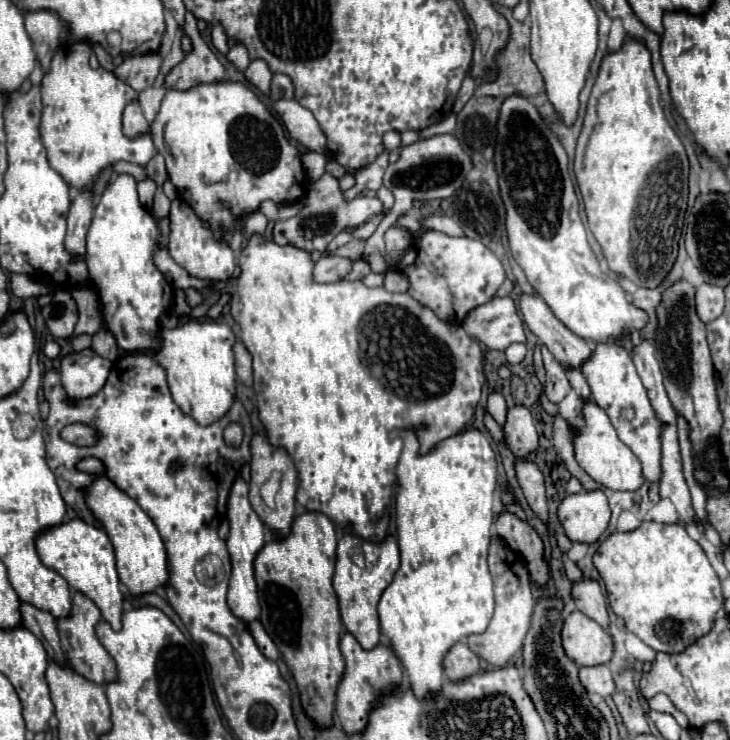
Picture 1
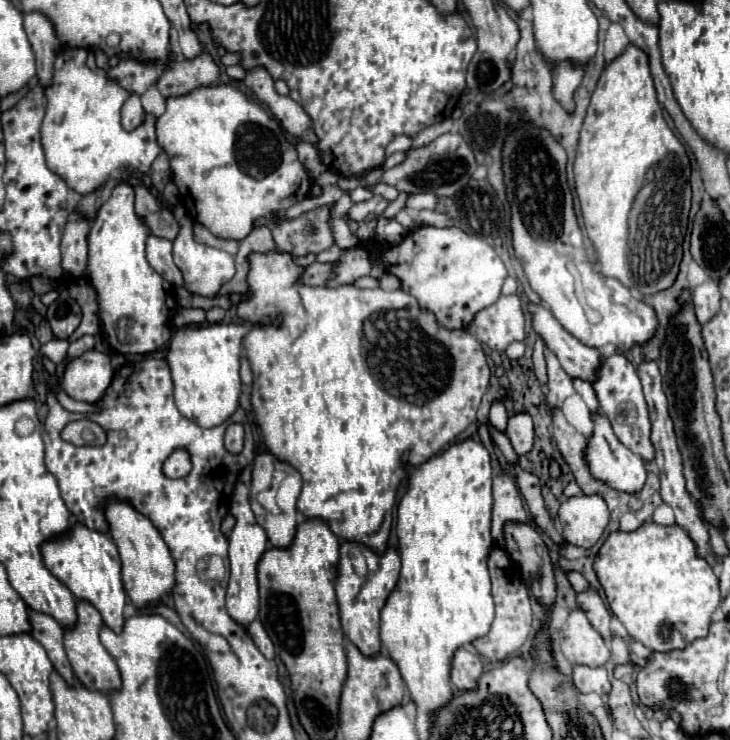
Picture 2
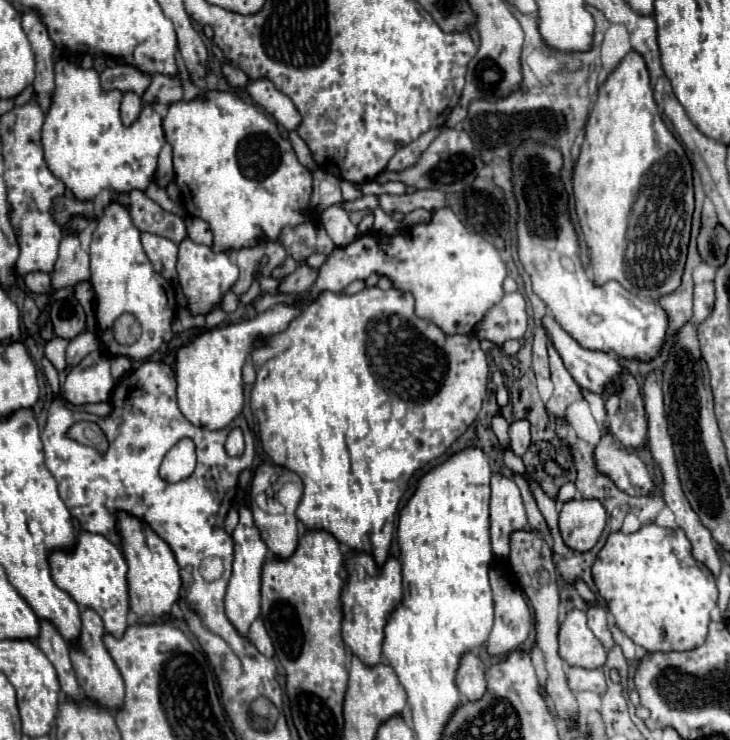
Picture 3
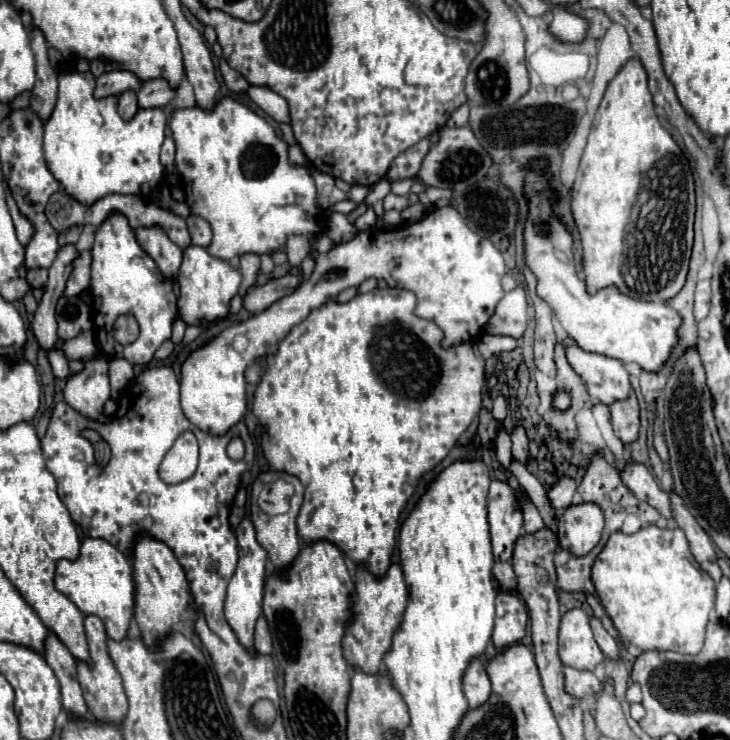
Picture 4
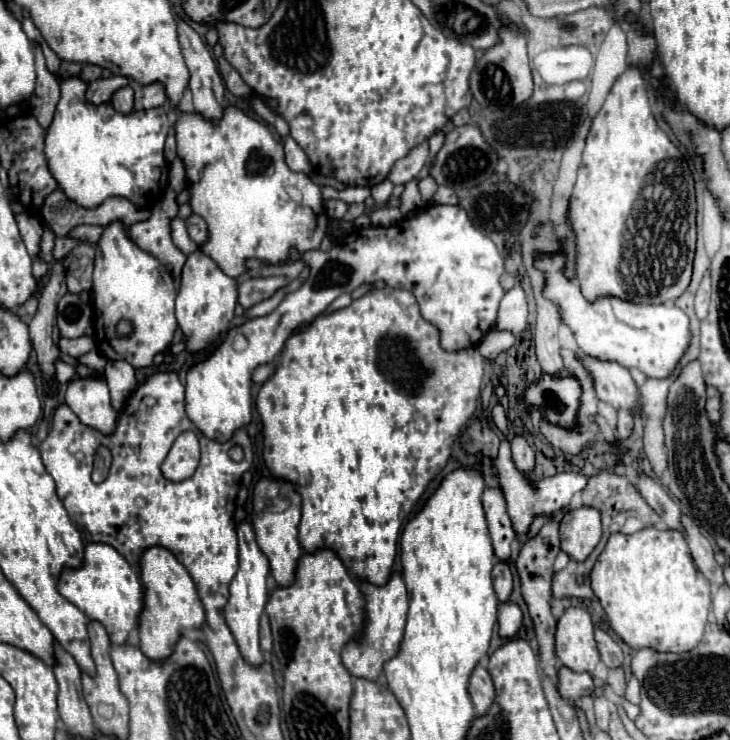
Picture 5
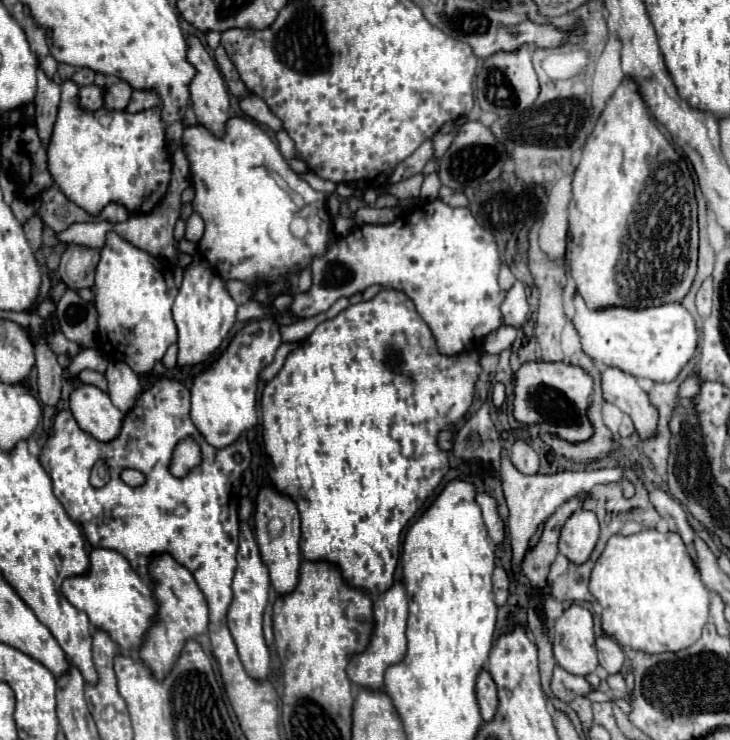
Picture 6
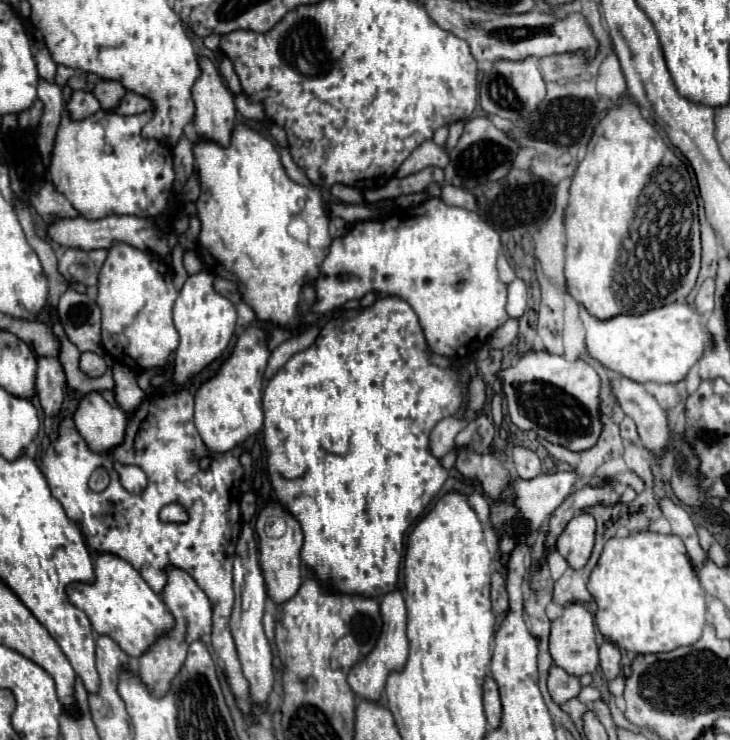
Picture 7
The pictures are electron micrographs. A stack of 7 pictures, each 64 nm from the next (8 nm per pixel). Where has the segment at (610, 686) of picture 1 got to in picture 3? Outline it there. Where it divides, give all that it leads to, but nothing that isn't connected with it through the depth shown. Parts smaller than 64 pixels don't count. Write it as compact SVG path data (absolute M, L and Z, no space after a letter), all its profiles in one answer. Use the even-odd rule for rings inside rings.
M570 668L568 672L568 686L574 692L596 692L596 694L604 694L606 692L606 676L602 670L588 670L588 668Z

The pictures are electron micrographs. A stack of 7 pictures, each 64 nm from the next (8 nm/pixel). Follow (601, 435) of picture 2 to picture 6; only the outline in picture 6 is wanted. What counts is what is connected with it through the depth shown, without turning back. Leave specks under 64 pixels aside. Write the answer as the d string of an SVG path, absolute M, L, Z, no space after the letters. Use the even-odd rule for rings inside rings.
M654 488L650 490L650 502L654 504L656 512L662 516L662 518L668 518L668 524L670 524L670 530L680 534L684 544L688 548L692 548L692 540L694 540L694 530L686 518L686 512L682 508L682 504L672 498L668 492L660 490L660 488Z

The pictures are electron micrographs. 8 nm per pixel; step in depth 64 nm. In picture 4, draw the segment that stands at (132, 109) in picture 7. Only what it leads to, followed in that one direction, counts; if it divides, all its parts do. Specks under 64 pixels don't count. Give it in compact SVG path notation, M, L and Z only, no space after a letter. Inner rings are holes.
M154 78L144 82L144 88L138 92L140 108L162 108L172 98L176 98L176 88L172 88L164 78Z

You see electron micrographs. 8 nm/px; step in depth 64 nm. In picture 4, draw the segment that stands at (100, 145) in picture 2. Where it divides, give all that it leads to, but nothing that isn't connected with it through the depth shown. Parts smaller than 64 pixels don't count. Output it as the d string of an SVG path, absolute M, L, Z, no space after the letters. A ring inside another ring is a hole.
M62 70L58 76L58 100L52 116L44 122L44 158L48 170L64 186L64 190L82 204L92 204L106 194L138 194L144 200L150 200L150 192L160 186L164 178L164 168L160 164L160 146L166 138L168 118L160 108L138 110L132 120L122 120L118 114L118 96L94 98L96 78L92 72Z

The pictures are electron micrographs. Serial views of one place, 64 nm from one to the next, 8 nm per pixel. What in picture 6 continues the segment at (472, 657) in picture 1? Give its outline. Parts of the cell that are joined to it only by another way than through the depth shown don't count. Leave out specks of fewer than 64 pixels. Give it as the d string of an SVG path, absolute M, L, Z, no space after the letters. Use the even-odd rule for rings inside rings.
M480 670L476 676L476 700L480 706L480 714L484 720L492 720L496 708L498 708L498 696L496 696L496 684L488 670Z

